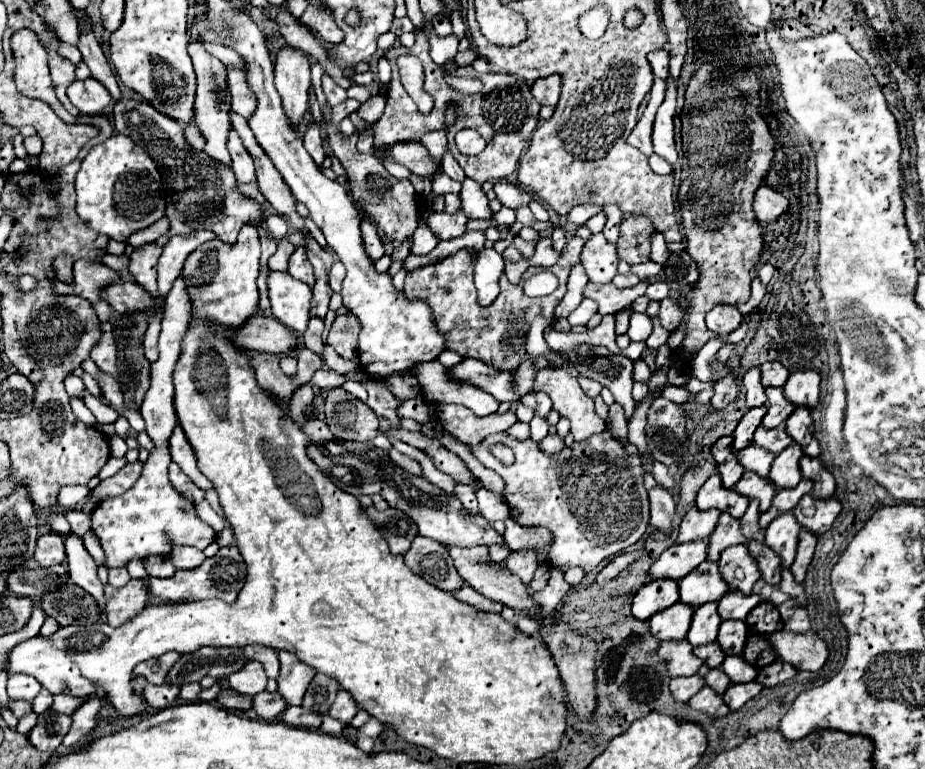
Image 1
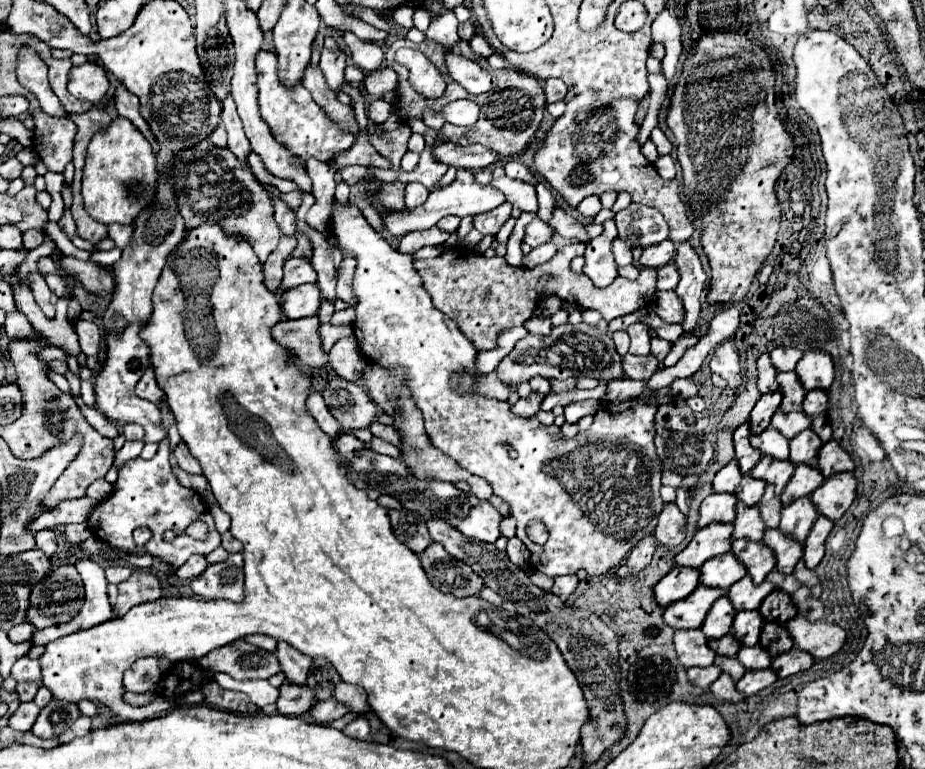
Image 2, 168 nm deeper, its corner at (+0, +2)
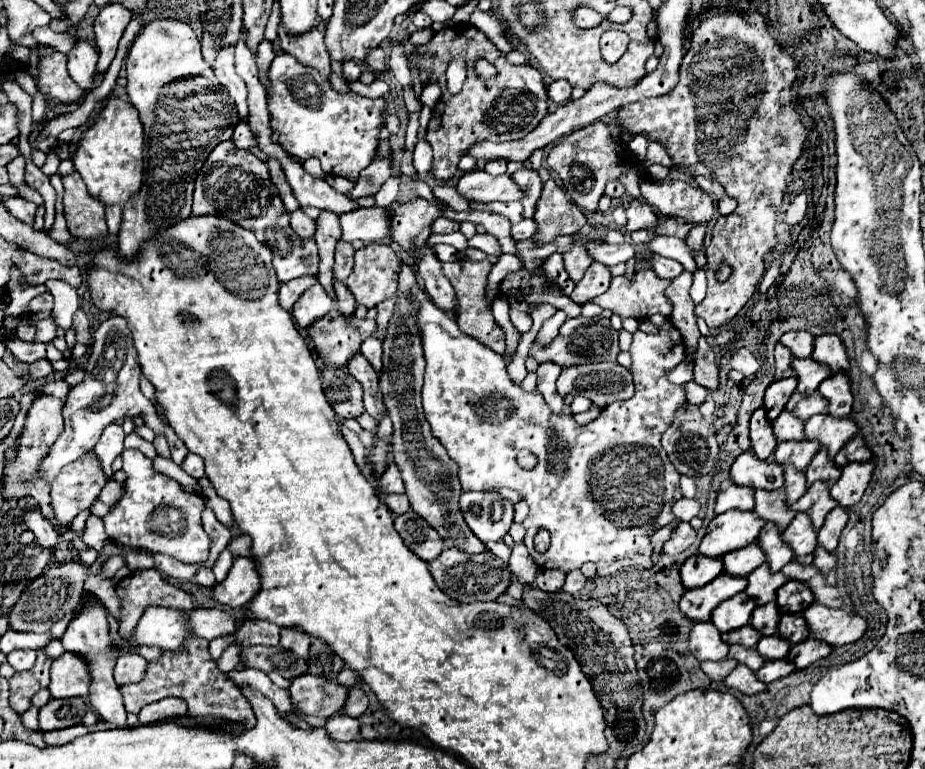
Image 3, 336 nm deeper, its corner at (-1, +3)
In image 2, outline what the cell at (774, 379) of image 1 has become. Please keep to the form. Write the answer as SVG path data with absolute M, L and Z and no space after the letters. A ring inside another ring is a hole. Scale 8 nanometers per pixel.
M776 347L774 351L770 351L770 357L778 371L794 371L796 363L802 357L802 351L794 347Z

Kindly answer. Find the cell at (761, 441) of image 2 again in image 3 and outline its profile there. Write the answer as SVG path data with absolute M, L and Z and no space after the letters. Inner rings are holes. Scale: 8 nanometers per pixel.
M785 410L777 416L777 420L773 420L771 426L773 426L773 434L775 434L777 442L789 442L789 440L801 442L801 440L805 440L803 422L797 422L797 418L793 418L793 414L789 414Z

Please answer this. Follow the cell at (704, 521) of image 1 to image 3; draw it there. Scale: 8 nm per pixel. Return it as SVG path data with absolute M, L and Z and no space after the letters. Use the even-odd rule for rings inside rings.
M725 480L717 494L715 514L727 512L727 510L753 510L753 490Z

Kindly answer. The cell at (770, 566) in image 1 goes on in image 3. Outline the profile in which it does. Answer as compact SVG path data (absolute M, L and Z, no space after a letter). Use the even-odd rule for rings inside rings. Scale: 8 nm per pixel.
M797 514L793 522L781 532L783 542L787 542L795 554L795 562L811 564L811 554L817 546L817 532L813 530L807 514Z

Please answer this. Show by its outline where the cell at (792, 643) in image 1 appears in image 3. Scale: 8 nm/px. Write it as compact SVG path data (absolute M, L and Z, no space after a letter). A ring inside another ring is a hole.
M811 604L803 612L803 618L809 626L809 638L823 640L833 648L845 646L849 642L857 642L867 626L867 622L857 614L831 610L821 604Z

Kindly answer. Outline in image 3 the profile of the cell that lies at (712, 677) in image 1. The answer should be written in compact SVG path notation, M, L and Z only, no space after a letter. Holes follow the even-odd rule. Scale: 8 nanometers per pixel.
M737 644L729 648L727 658L735 658L739 664L749 666L749 670L753 670L753 672L757 672L765 662L765 658L761 658L753 648L743 648L743 646L737 646Z

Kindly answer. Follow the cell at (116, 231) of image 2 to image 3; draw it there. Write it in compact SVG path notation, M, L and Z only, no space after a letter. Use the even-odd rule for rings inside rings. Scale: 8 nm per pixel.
M107 206L107 208L105 208L105 216L107 216L109 234L111 234L111 236L117 236L117 234L119 234L119 228L121 228L121 218L123 218L121 208L119 208L119 206Z

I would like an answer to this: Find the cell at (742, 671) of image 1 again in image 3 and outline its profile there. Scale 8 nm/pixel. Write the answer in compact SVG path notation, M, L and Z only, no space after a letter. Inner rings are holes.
M769 636L769 638L761 638L759 644L755 646L755 650L767 660L781 660L789 652L789 642L785 642L783 638L777 638L777 636Z

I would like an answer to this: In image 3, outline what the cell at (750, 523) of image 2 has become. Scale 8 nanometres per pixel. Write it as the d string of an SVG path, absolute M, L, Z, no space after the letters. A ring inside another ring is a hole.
M783 488L773 490L773 492L755 490L755 508L753 508L753 512L765 522L771 520L779 530L785 530L785 526L789 526L789 522L795 516L785 506L785 490Z

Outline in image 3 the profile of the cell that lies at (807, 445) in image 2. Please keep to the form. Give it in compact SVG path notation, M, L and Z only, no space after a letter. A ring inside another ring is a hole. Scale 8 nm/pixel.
M817 414L805 422L805 438L819 442L821 448L827 448L829 458L841 450L841 446L853 438L857 426L853 418L829 418L829 414Z

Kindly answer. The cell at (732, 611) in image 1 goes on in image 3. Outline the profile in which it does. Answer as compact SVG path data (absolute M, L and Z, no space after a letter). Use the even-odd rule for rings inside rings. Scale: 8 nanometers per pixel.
M761 564L759 568L755 568L749 576L747 576L747 588L745 594L749 598L755 600L757 606L763 606L767 602L775 600L775 592L779 586L783 586L787 582L787 576L783 576L781 572L771 574L767 564Z

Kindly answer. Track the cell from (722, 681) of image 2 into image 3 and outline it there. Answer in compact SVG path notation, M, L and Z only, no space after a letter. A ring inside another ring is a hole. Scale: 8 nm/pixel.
M737 664L737 668L725 678L723 684L725 684L729 690L737 690L737 692L747 694L747 696L765 690L765 684L759 682L759 680L755 678L755 674L749 672L749 668L743 666L743 664Z

